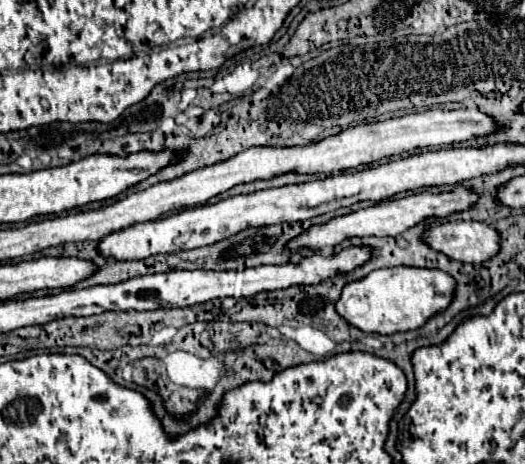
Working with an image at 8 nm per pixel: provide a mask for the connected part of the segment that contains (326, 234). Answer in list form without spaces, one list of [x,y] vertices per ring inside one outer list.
[[[457,184],[455,190],[451,190],[451,192],[419,192],[419,194],[411,194],[405,198],[393,198],[389,202],[379,202],[371,208],[363,208],[355,214],[345,214],[345,216],[333,218],[323,226],[311,226],[305,234],[301,234],[297,240],[291,242],[291,250],[295,252],[299,246],[309,246],[311,250],[333,248],[341,240],[351,238],[351,236],[361,236],[361,238],[363,236],[399,236],[423,220],[447,218],[455,212],[465,212],[465,210],[475,208],[477,202],[479,202],[479,194],[461,184]]]

